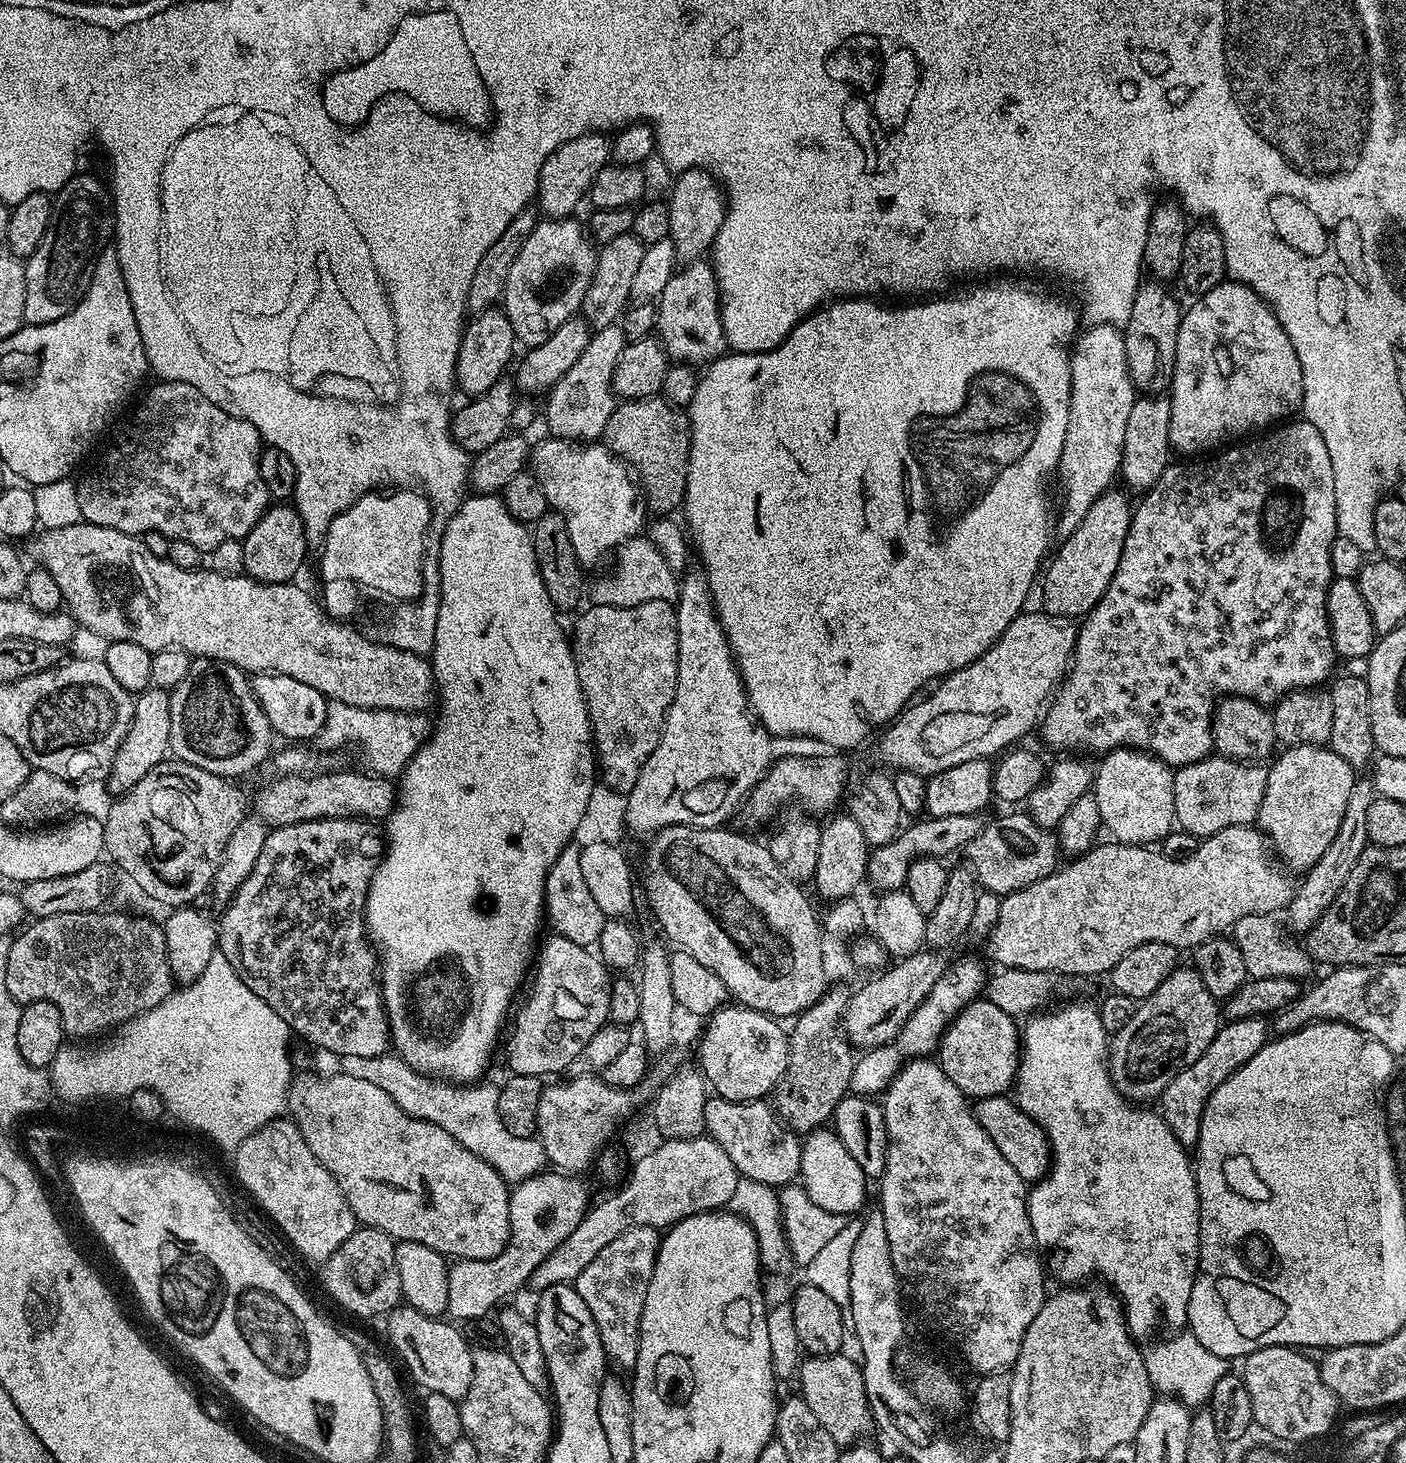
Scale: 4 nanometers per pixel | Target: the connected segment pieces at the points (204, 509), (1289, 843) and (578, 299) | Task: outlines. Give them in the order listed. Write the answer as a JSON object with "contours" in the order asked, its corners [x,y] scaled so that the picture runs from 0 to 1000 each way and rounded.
{"contours":[[[[114,260],[97,275],[97,280],[94,282],[94,287],[90,288],[86,291],[83,301],[72,310],[71,315],[60,326],[53,329],[56,348],[59,355],[67,360],[75,360],[78,362],[87,362],[87,365],[92,365],[96,367],[99,367],[103,364],[112,364],[120,370],[124,369],[136,370],[138,373],[141,373],[142,377],[147,379],[152,376],[152,373],[158,373],[158,370],[161,369],[173,370],[174,366],[178,365],[178,362],[181,362],[181,360],[191,349],[192,340],[189,329],[185,323],[186,310],[185,297],[183,294],[181,294],[181,291],[178,288],[161,283],[161,280],[152,278],[152,275],[149,275],[149,272],[147,272],[147,269],[144,269],[144,267],[138,267],[138,264],[132,264],[132,261]]],[[[920,509],[913,513],[902,525],[895,565],[903,575],[907,584],[914,591],[916,590],[920,597],[927,597],[935,592],[937,586],[943,584],[943,578],[949,576],[949,570],[952,570],[952,565],[954,565],[954,556],[957,554],[957,548],[966,532],[966,528],[957,521],[957,518],[952,518],[952,515],[944,510]]],[[[387,149],[382,152],[371,171],[368,171],[363,187],[360,187],[357,203],[357,212],[363,217],[363,223],[371,236],[388,234],[400,220],[408,218],[415,211],[417,198],[420,198],[422,190],[425,174],[425,167],[417,155],[410,149]]]]}

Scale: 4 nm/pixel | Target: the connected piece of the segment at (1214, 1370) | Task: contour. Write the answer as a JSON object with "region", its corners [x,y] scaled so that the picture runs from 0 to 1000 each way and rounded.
{"region":[[[845,909],[834,912],[831,916],[816,922],[814,930],[820,949],[826,955],[839,957],[846,964],[858,960],[863,953],[863,947],[875,938],[874,930],[866,925],[861,925],[861,923],[858,923],[858,920],[855,920],[855,917],[852,917]]]}

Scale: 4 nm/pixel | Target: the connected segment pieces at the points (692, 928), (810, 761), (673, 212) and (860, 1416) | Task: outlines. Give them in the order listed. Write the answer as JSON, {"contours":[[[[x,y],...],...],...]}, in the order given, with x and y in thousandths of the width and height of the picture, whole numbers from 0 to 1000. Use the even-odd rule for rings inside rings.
{"contours":[[[[477,565],[466,569],[467,574],[467,596],[464,596],[459,603],[458,607],[461,609],[461,617],[467,625],[467,629],[469,631],[469,634],[481,645],[482,649],[494,652],[502,663],[508,663],[511,668],[516,674],[518,681],[521,684],[526,685],[528,688],[535,689],[538,692],[546,692],[550,696],[561,694],[565,696],[570,692],[573,691],[579,685],[583,684],[583,680],[587,677],[586,673],[586,643],[585,639],[585,629],[578,621],[576,616],[572,613],[570,605],[563,602],[560,597],[554,593],[553,589],[548,586],[546,577],[540,577],[538,574],[534,574],[532,571],[526,571],[523,569],[520,569],[520,565],[513,565],[511,566],[491,566],[491,565]]],[[[589,515],[592,517],[558,517],[551,520],[546,528],[541,532],[541,535],[535,539],[531,548],[531,553],[538,560],[546,560],[551,556],[554,552],[560,551],[563,547],[567,547],[570,550],[568,551],[573,556],[577,556],[578,558],[583,559],[587,556],[592,556],[595,554],[595,552],[598,552],[599,548],[602,544],[602,539],[605,536],[605,530],[603,530],[603,522],[600,519],[600,516]]],[[[489,115],[480,121],[478,135],[474,135],[476,162],[481,167],[481,174],[484,178],[495,179],[506,170],[515,151],[516,135],[511,123],[500,115]]],[[[592,925],[590,927],[575,926],[570,929],[568,944],[569,943],[568,954],[576,961],[576,964],[587,975],[587,980],[593,983],[598,988],[605,988],[618,975],[621,975],[620,962],[616,956],[615,947],[615,936],[608,929]],[[609,932],[609,932],[608,932]]]]}

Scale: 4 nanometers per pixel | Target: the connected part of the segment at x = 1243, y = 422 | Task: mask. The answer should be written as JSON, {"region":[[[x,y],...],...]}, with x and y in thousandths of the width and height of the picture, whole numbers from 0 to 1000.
{"region":[[[876,190],[871,191],[871,193],[866,195],[863,195],[863,198],[861,198],[857,202],[850,203],[847,206],[849,208],[846,211],[844,208],[841,211],[839,217],[839,222],[838,223],[838,239],[836,240],[836,247],[835,247],[835,253],[834,254],[834,264],[832,266],[832,273],[834,274],[834,277],[832,278],[832,302],[834,307],[837,310],[853,309],[851,310],[856,310],[860,308],[867,307],[868,306],[868,304],[867,305],[868,301],[876,301],[873,302],[879,302],[883,299],[888,299],[891,297],[898,296],[900,294],[904,293],[908,288],[913,288],[917,286],[921,285],[927,278],[926,250],[923,247],[923,242],[920,242],[920,237],[917,237],[917,231],[915,228],[915,226],[909,220],[907,212],[891,197],[887,197],[885,194],[881,194]]]}

